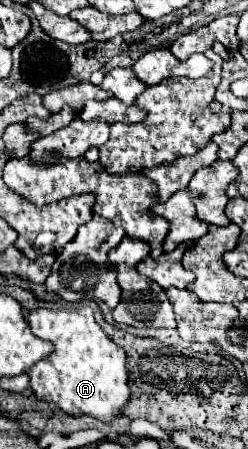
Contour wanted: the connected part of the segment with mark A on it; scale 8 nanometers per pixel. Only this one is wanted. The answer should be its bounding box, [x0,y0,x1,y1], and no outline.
[27,303,129,423]

